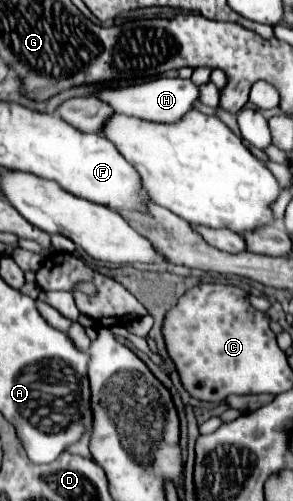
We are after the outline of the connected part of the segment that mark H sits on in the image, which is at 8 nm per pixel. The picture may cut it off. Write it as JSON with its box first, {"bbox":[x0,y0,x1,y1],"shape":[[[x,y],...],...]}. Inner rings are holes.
{"bbox":[100,79,200,123],"shape":[[[156,79],[150,83],[142,83],[142,85],[132,85],[132,87],[122,87],[122,89],[106,89],[100,93],[100,99],[104,99],[106,103],[110,103],[116,113],[122,115],[132,115],[138,119],[146,119],[146,121],[156,121],[156,123],[174,123],[180,121],[186,113],[194,111],[194,103],[200,101],[200,89],[198,85],[192,83],[192,79]]]}

